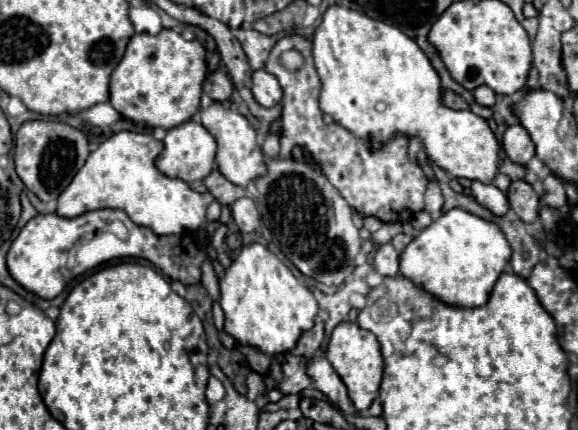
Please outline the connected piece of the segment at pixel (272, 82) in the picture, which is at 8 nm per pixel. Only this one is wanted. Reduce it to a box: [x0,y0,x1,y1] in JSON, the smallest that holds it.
[252,70,282,108]

